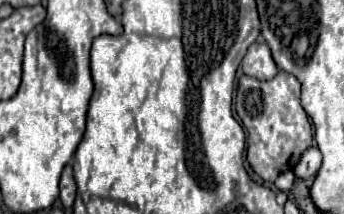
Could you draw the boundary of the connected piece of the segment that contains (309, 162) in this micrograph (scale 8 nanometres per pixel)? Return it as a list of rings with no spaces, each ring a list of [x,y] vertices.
[[[313,145],[313,147],[309,147],[309,149],[301,155],[301,161],[299,161],[297,167],[293,169],[293,173],[295,173],[297,177],[301,177],[301,179],[315,177],[317,171],[319,171],[319,167],[321,167],[321,161],[323,161],[321,151]]]

